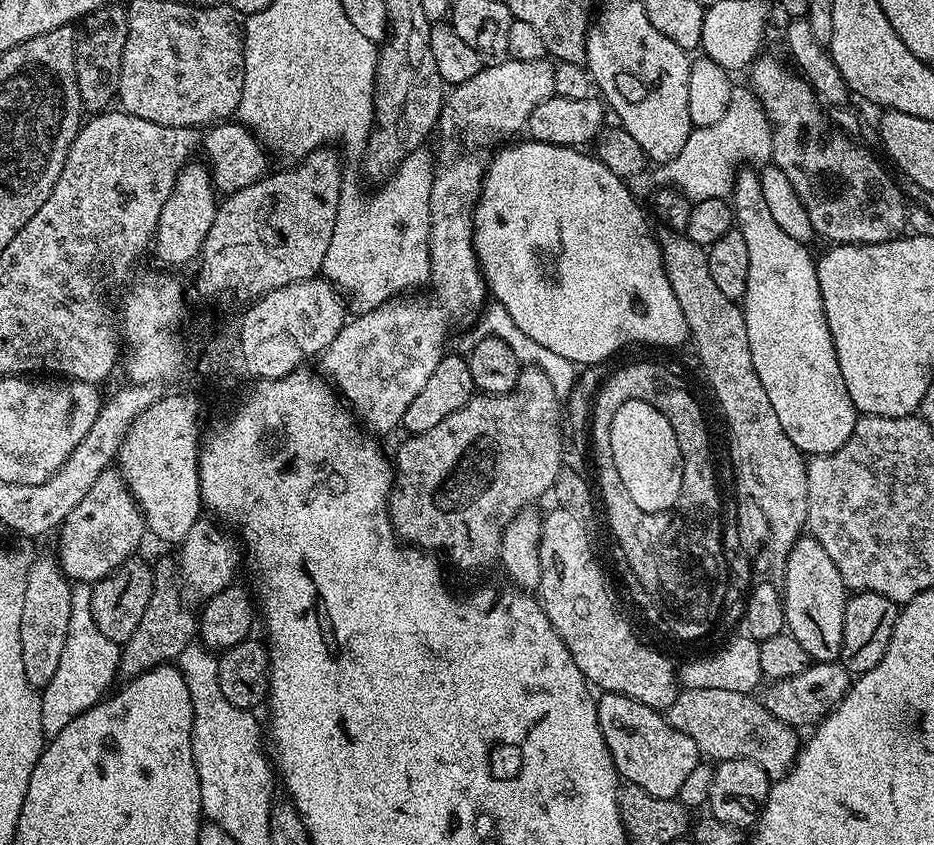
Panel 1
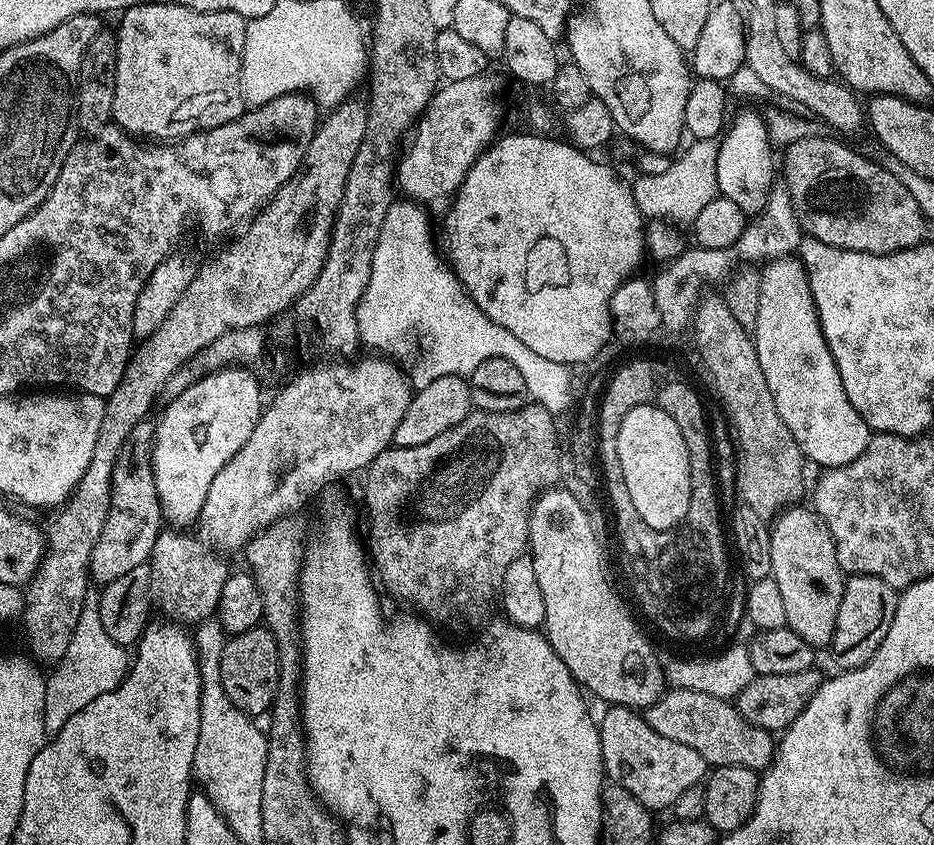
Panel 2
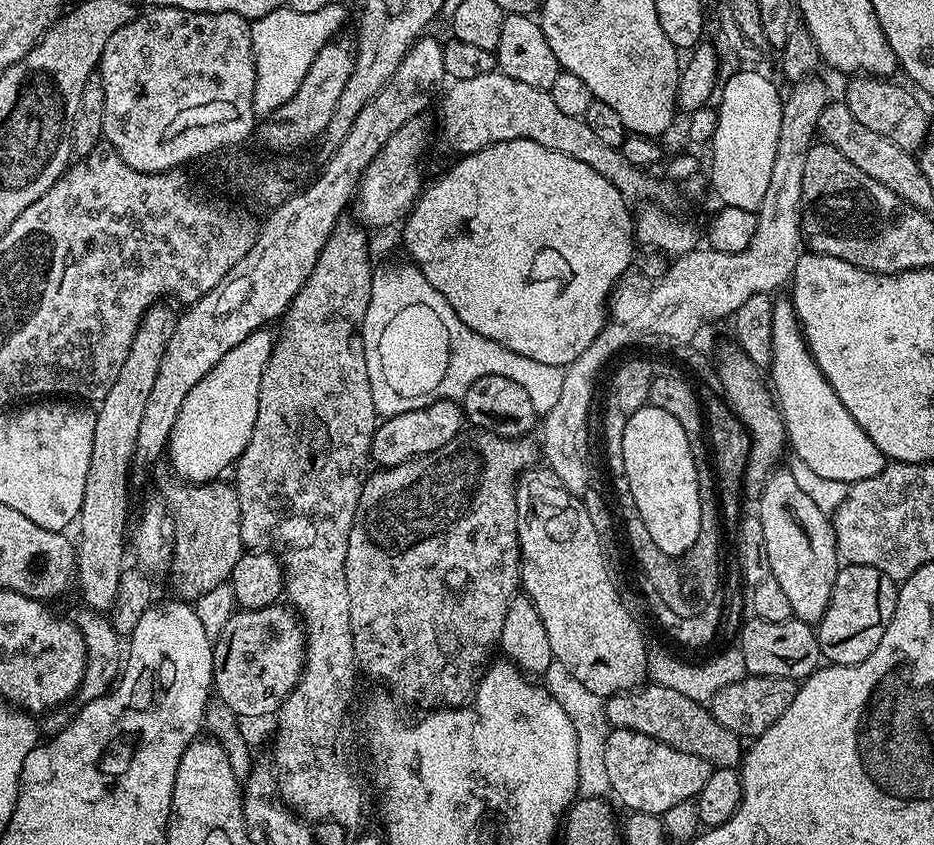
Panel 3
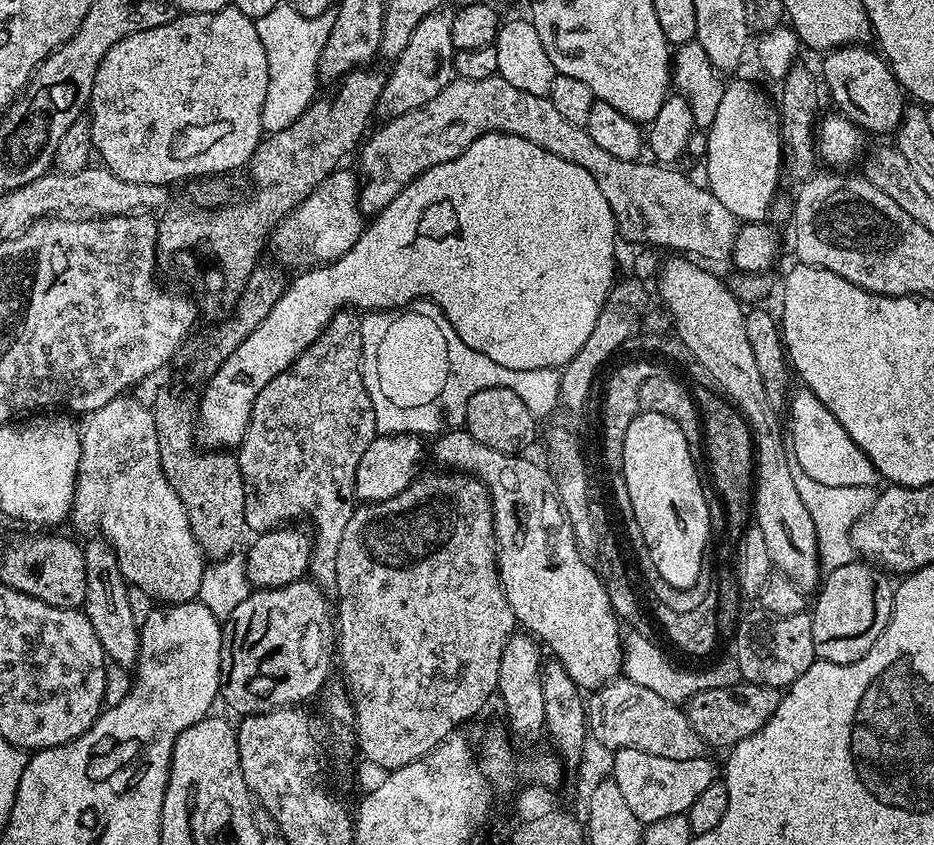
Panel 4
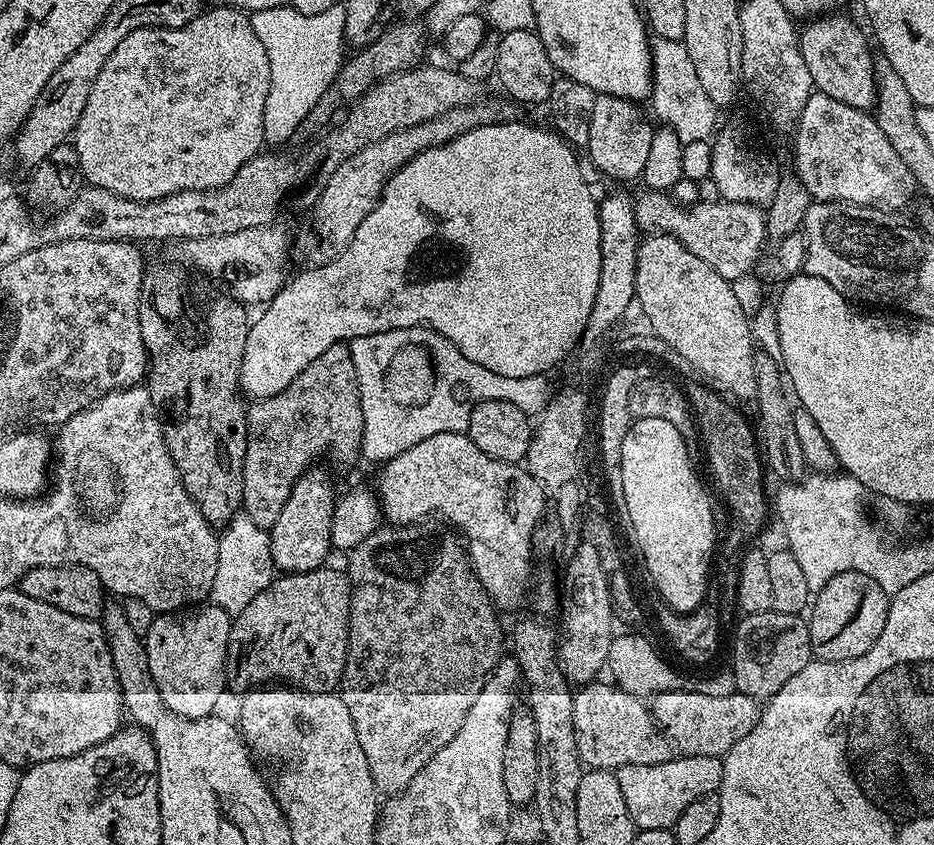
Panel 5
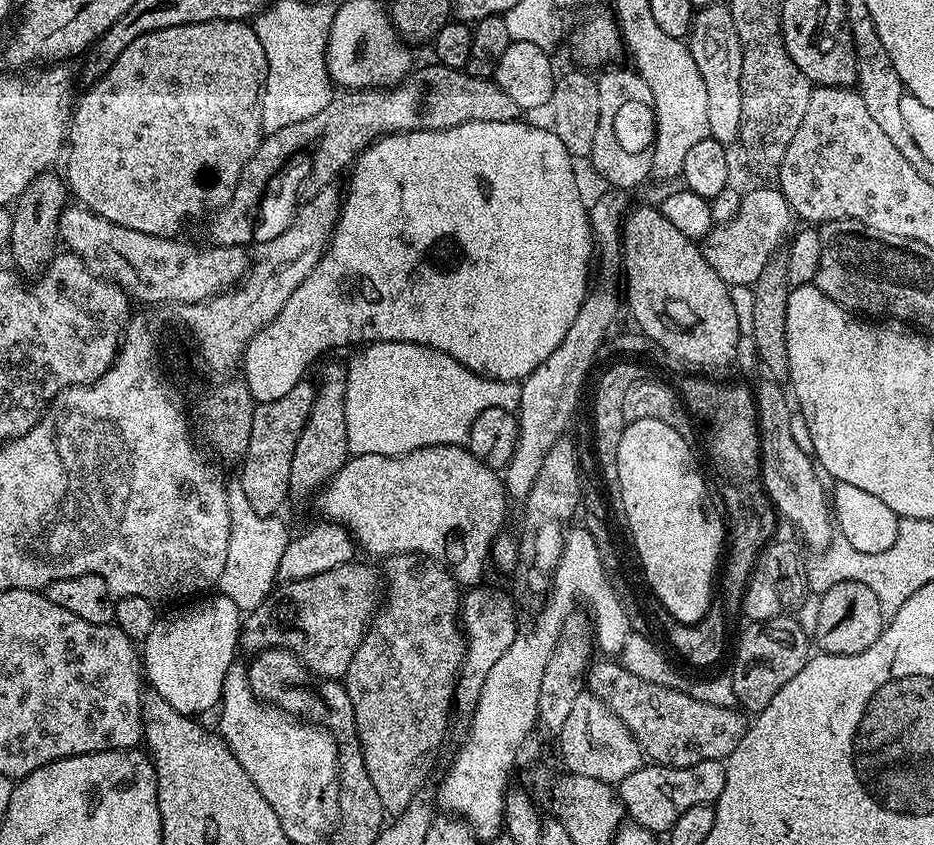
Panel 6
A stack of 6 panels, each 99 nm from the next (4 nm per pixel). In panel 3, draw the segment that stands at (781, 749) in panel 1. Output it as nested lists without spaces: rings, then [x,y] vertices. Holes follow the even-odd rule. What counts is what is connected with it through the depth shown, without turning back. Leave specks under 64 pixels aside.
[[[648,682],[639,690],[619,692],[616,696],[607,697],[605,714],[612,728],[638,730],[638,734],[666,742],[666,746],[674,746],[674,750],[698,754],[715,767],[736,768],[741,763],[741,737],[726,730],[726,726],[714,719],[701,701],[686,698],[686,694],[678,694],[678,690]]]

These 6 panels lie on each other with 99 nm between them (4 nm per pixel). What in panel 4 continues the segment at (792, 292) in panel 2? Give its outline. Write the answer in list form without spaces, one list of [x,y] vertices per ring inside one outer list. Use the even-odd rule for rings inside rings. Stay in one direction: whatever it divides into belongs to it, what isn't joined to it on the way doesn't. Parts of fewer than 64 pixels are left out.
[[[800,390],[800,393],[793,395],[790,400],[790,408],[792,404],[792,436],[790,432],[790,452],[791,455],[798,458],[798,462],[802,466],[802,470],[806,470],[810,474],[810,478],[814,478],[823,484],[862,484],[865,486],[875,485],[878,480],[878,473],[870,462],[870,458],[864,455],[864,451],[858,448],[853,440],[848,439],[846,430],[830,414],[830,410],[826,410],[822,406],[822,402],[816,400],[816,395],[807,390]]]

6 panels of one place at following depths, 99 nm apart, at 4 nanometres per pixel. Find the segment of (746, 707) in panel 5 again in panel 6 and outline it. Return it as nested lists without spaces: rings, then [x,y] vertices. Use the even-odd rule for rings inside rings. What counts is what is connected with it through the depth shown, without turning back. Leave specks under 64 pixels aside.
[[[600,658],[588,665],[586,688],[628,727],[653,764],[681,768],[707,760],[724,762],[744,737],[746,716],[743,711],[710,706],[710,702],[690,698],[685,692],[646,682],[646,678],[630,674],[630,670],[612,658]]]

